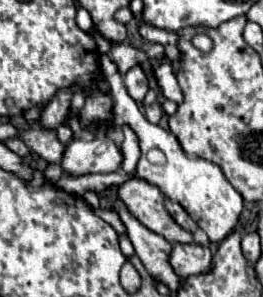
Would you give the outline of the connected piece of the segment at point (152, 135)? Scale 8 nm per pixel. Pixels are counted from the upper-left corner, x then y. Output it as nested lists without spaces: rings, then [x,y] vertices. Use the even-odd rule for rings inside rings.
[[[101,55],[101,73],[107,77],[109,85],[111,85],[111,97],[113,97],[113,109],[111,109],[111,115],[113,119],[99,119],[99,121],[93,121],[89,125],[83,127],[83,131],[91,133],[91,135],[97,135],[99,131],[105,131],[105,129],[117,129],[121,125],[129,125],[137,139],[139,139],[139,147],[141,147],[141,159],[139,159],[139,165],[137,165],[137,171],[135,171],[135,177],[137,179],[145,179],[147,183],[159,187],[159,191],[163,195],[167,195],[171,201],[177,201],[183,205],[183,209],[189,213],[189,217],[207,233],[207,237],[213,241],[213,243],[219,243],[223,241],[231,231],[233,227],[237,225],[239,221],[239,215],[243,211],[243,197],[241,193],[237,193],[231,183],[225,179],[223,171],[207,161],[207,159],[201,159],[201,157],[189,157],[185,155],[185,151],[181,149],[177,137],[169,131],[165,131],[163,127],[159,125],[153,125],[145,119],[145,115],[141,113],[139,105],[129,97],[127,89],[123,87],[123,77],[121,73],[117,71],[115,63],[107,57],[107,55]],[[151,149],[159,149],[165,153],[165,163],[161,165],[155,165],[147,159],[147,153]]]

